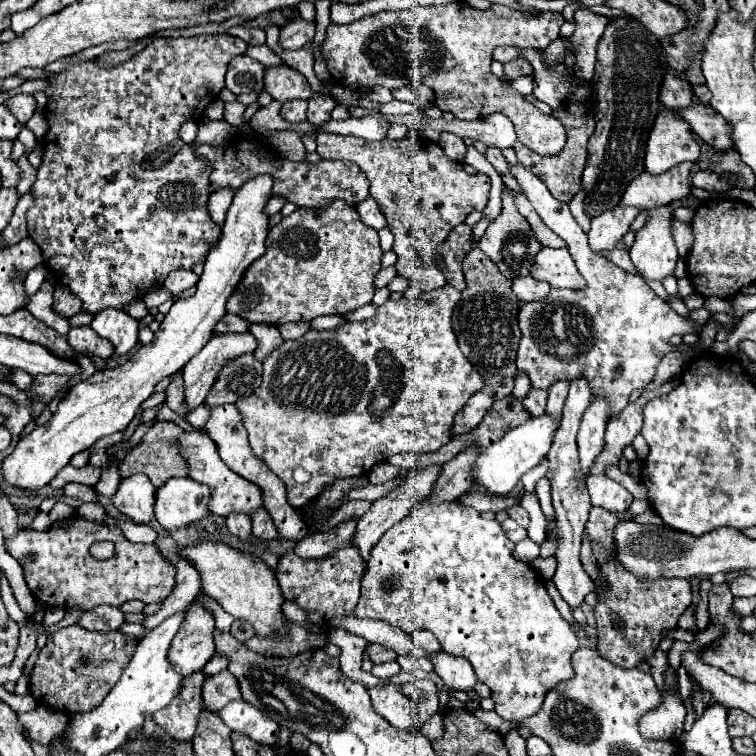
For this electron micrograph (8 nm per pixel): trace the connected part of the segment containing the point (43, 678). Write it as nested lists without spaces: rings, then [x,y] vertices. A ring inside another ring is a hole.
[[[78,624],[52,632],[40,650],[38,662],[30,674],[30,694],[38,706],[60,710],[66,714],[88,712],[100,706],[108,690],[118,682],[124,666],[128,666],[138,638],[122,632],[90,632]]]

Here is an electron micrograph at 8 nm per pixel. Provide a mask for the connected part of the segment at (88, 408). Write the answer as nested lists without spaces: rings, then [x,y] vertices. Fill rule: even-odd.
[[[258,174],[236,190],[222,226],[222,238],[204,262],[204,272],[196,284],[196,294],[186,300],[174,300],[170,312],[162,320],[160,330],[154,334],[154,340],[140,346],[126,364],[112,370],[98,370],[94,376],[70,386],[52,418],[46,424],[36,426],[30,434],[20,436],[12,454],[4,458],[2,476],[6,484],[24,490],[38,490],[46,486],[74,454],[88,450],[102,436],[126,430],[140,404],[154,392],[154,386],[162,378],[182,370],[184,364],[198,354],[208,338],[212,338],[214,326],[226,314],[226,302],[236,292],[244,272],[266,252],[264,242],[268,236],[268,214],[264,208],[272,198],[272,184],[272,176]]]

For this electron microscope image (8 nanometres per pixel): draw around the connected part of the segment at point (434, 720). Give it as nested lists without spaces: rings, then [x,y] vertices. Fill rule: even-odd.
[[[434,714],[428,722],[424,722],[424,726],[420,728],[420,732],[422,732],[426,738],[430,738],[430,740],[440,738],[440,736],[442,736],[442,732],[444,732],[442,716],[440,716],[440,714]]]

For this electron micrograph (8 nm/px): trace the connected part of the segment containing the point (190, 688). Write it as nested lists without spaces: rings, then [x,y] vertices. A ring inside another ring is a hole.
[[[202,672],[186,676],[176,698],[152,716],[178,742],[192,742],[192,736],[196,732],[196,724],[202,714],[202,680]]]

